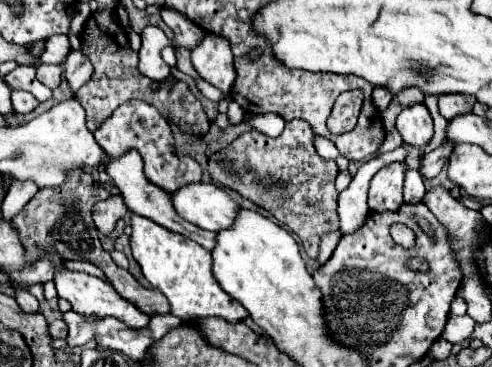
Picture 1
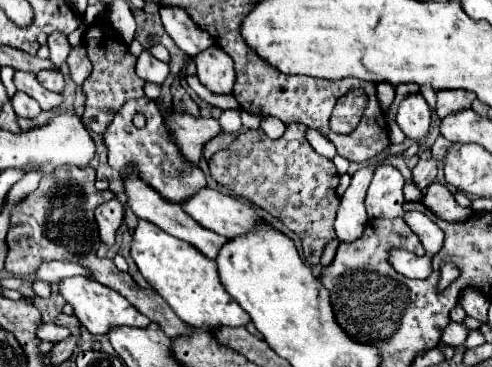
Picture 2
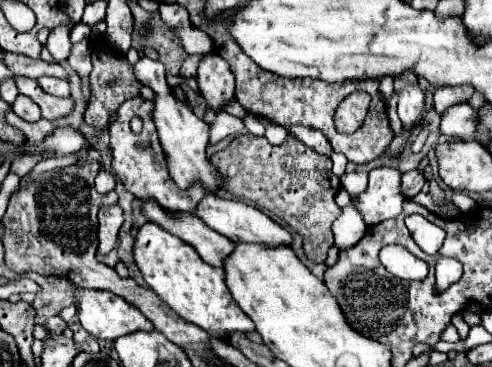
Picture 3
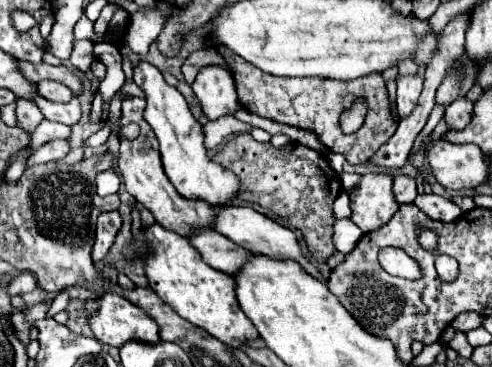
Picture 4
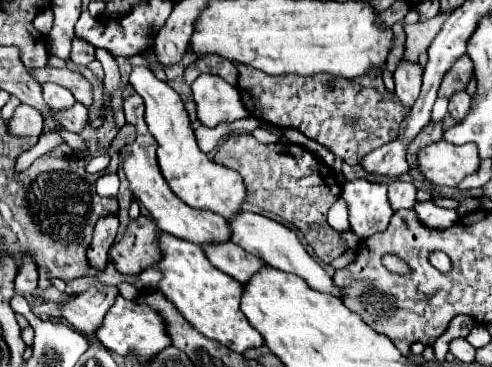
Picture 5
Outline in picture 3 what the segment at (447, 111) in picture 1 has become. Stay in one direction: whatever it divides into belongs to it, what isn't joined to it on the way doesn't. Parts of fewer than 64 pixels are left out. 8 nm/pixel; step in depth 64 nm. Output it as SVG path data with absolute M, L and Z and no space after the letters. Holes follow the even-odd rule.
M438 86L434 92L434 110L442 114L448 108L452 108L452 104L466 104L472 94L472 86Z

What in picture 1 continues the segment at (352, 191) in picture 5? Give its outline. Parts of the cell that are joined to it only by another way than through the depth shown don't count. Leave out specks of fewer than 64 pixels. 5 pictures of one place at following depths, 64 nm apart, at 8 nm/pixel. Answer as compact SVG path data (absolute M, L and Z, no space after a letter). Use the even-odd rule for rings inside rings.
M392 162L374 174L368 192L370 210L384 212L398 210L402 206L402 182L406 170L408 170L406 162Z

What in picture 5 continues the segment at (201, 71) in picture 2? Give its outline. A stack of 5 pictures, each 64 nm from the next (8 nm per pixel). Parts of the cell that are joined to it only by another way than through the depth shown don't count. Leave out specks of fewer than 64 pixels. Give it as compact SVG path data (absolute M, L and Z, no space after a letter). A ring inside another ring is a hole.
M200 74L192 84L192 92L198 106L198 118L206 126L248 116L238 88L216 74Z

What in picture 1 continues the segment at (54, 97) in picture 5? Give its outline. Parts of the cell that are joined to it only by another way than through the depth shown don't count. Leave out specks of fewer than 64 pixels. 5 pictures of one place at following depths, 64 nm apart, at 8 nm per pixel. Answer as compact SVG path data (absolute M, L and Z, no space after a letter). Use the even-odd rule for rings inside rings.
M44 64L38 66L38 80L48 88L56 88L62 80L62 66L60 64Z

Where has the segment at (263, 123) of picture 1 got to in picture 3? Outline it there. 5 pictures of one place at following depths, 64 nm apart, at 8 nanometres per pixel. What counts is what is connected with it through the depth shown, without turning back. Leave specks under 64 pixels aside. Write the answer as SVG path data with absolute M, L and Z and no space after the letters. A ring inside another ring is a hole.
M268 124L266 126L266 138L270 138L272 144L280 144L286 138L286 130L280 124Z

